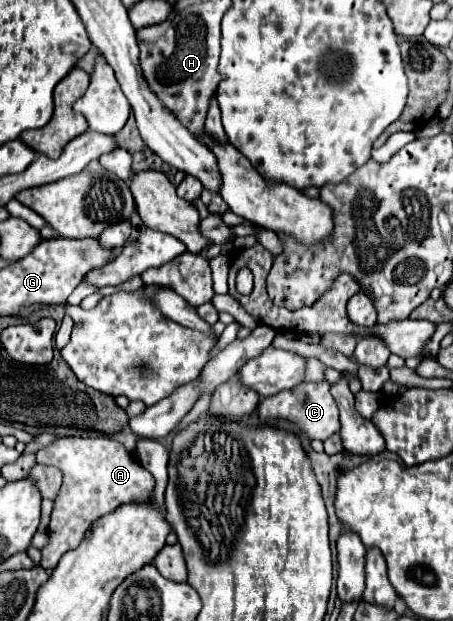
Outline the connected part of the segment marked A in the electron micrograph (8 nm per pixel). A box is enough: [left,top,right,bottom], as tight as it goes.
[35,435,155,569]

